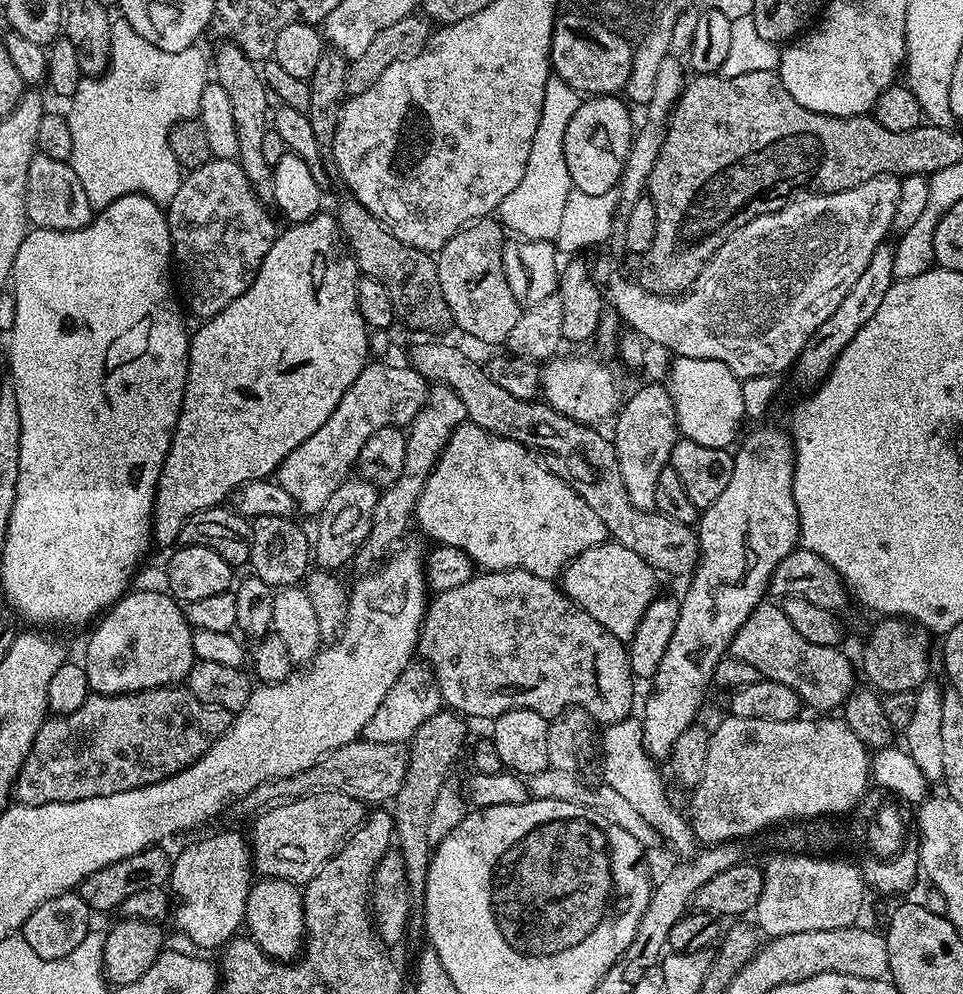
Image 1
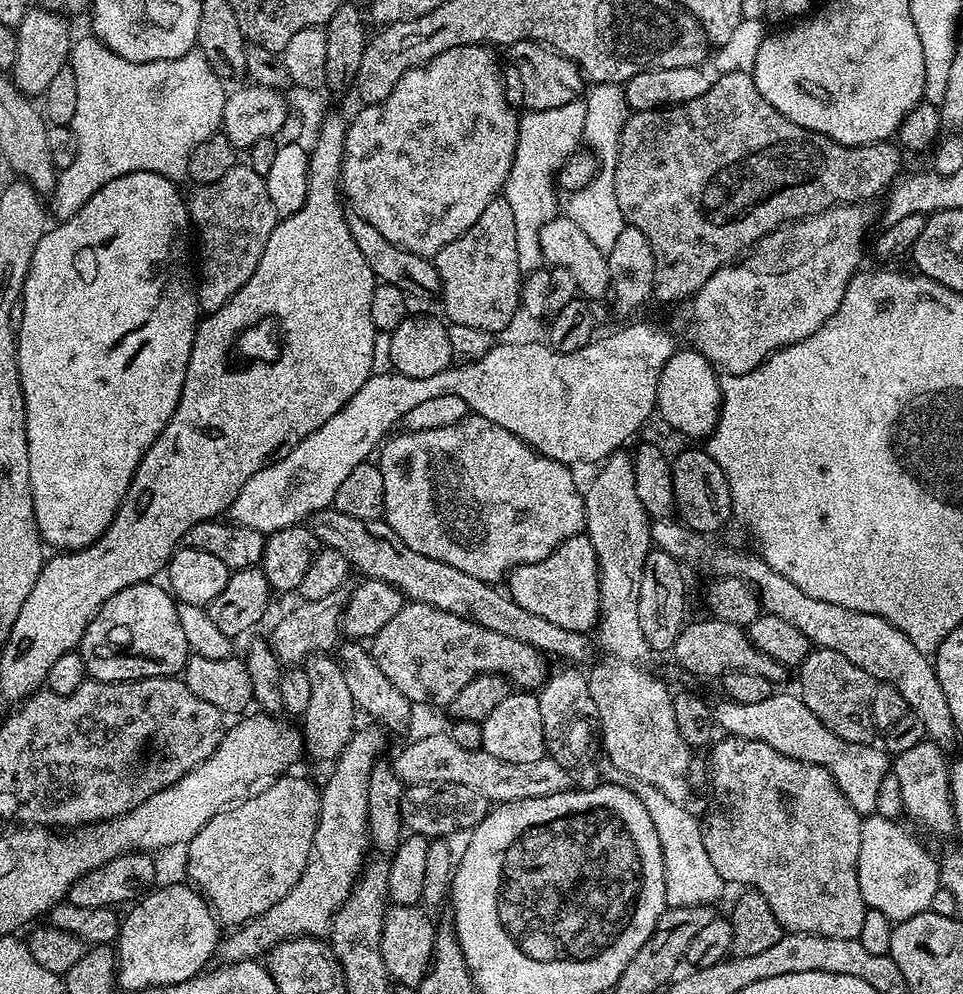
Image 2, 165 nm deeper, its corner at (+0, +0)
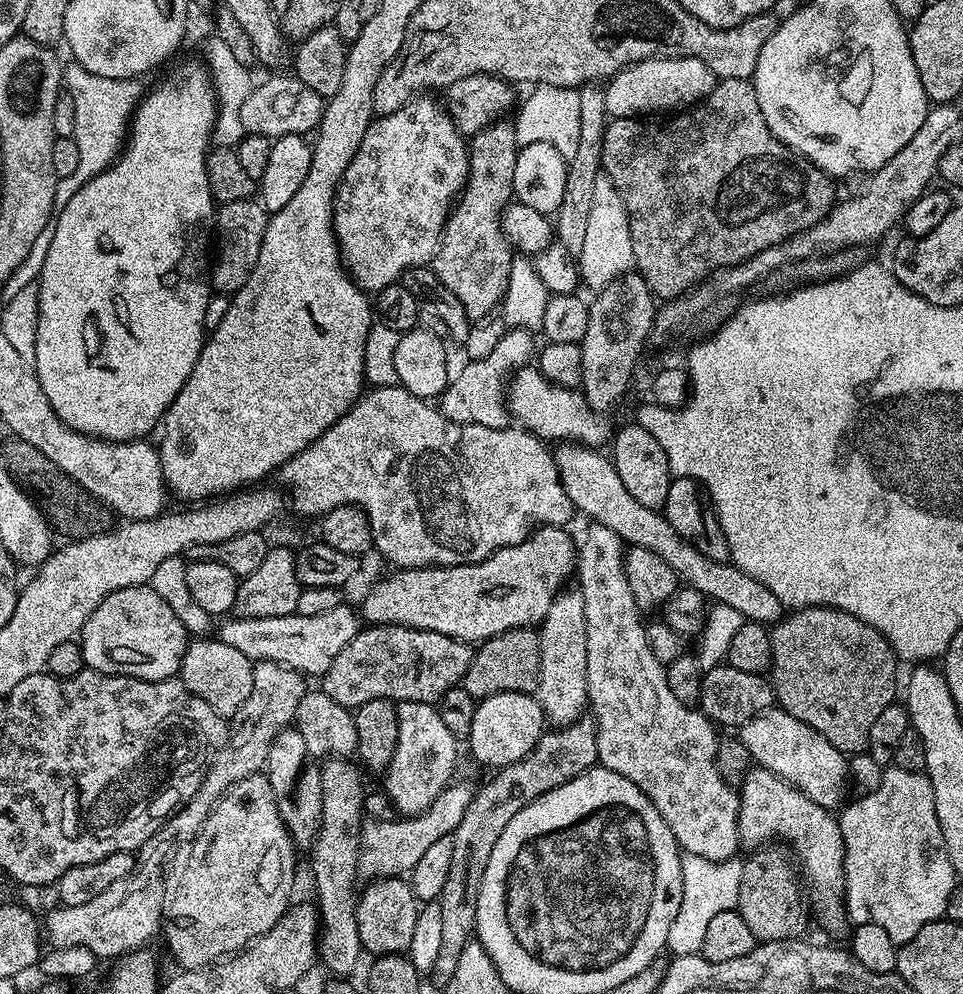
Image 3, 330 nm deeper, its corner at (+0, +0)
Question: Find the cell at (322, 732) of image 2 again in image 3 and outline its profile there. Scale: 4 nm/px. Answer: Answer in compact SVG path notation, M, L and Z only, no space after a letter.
M332 758L320 769L322 816L316 842L310 849L312 880L316 883L314 903L320 918L318 960L336 978L348 978L362 957L356 921L358 892L352 887L358 881L357 858L360 857L360 830L365 813L366 789L360 781L361 769L355 763L352 765L352 762L348 758Z

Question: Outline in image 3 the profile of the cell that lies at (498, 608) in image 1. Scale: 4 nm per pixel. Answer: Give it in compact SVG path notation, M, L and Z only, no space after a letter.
M397 624L364 626L344 647L342 654L338 654L334 662L330 662L330 670L326 670L322 677L324 683L322 690L330 698L334 698L334 702L349 710L358 709L374 698L409 704L435 705L442 698L442 694L446 694L446 690L457 687L463 681L472 661L473 651L471 644L430 630L418 630Z

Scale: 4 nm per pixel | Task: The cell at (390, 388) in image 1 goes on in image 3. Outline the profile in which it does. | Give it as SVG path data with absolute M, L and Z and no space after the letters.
M508 328L498 346L484 360L468 360L460 373L449 379L448 386L439 397L438 407L442 415L459 424L473 424L487 428L506 428L510 413L506 403L506 389L510 377L517 368L523 368L533 359L533 333L521 328Z

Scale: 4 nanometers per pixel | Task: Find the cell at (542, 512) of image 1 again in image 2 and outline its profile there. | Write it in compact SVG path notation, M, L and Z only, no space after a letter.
M472 414L454 426L401 433L383 441L378 467L384 487L383 519L410 550L446 562L446 566L454 566L462 574L500 582L512 569L546 558L566 538L585 531L584 498L581 485L576 485L572 477L573 469L546 458L525 440L510 434L510 430Z

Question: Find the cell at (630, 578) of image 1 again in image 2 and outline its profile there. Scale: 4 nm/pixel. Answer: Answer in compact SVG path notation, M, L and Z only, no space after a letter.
M587 534L566 538L546 558L512 569L506 577L506 591L522 610L530 610L562 630L591 633L600 618L600 567L590 538Z

